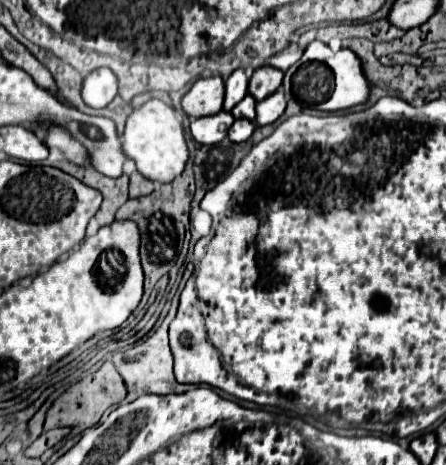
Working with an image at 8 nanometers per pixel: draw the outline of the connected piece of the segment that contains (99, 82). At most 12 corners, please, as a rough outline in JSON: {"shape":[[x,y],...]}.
{"shape":[[108,68],[84,78],[82,98],[106,108],[118,94],[118,78]]}

